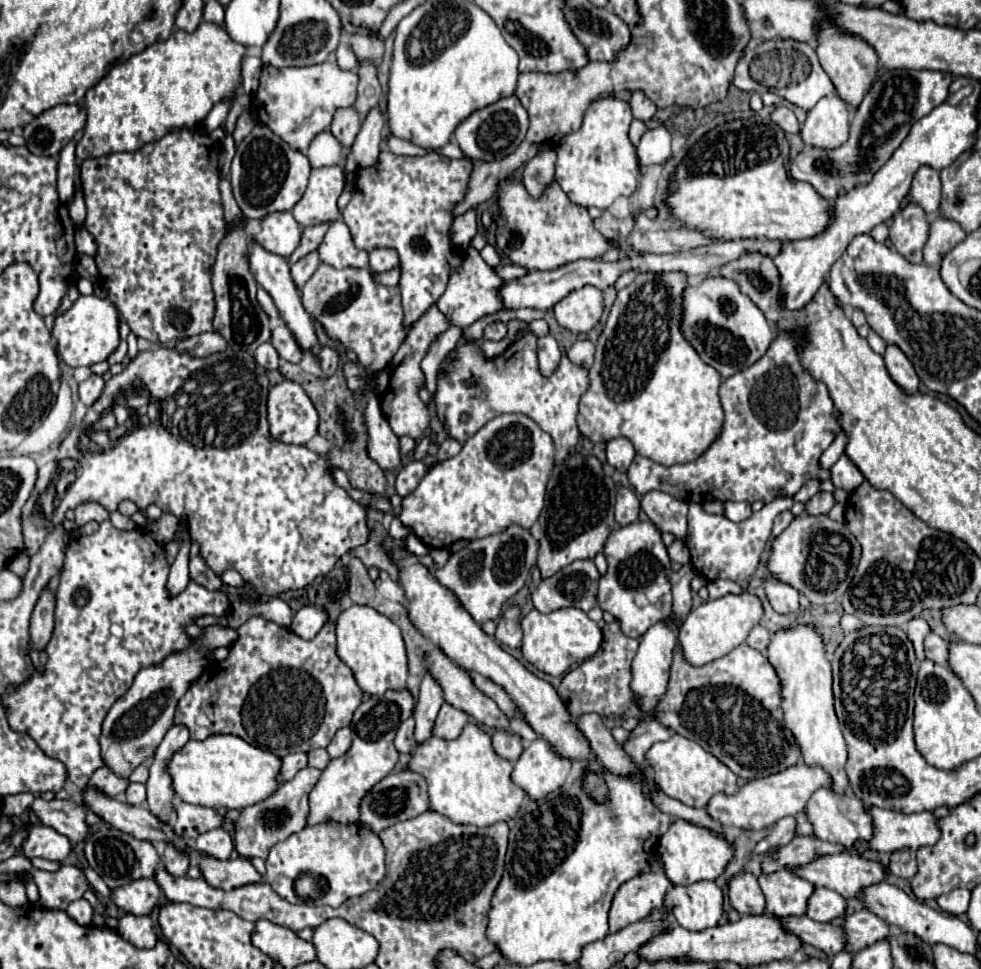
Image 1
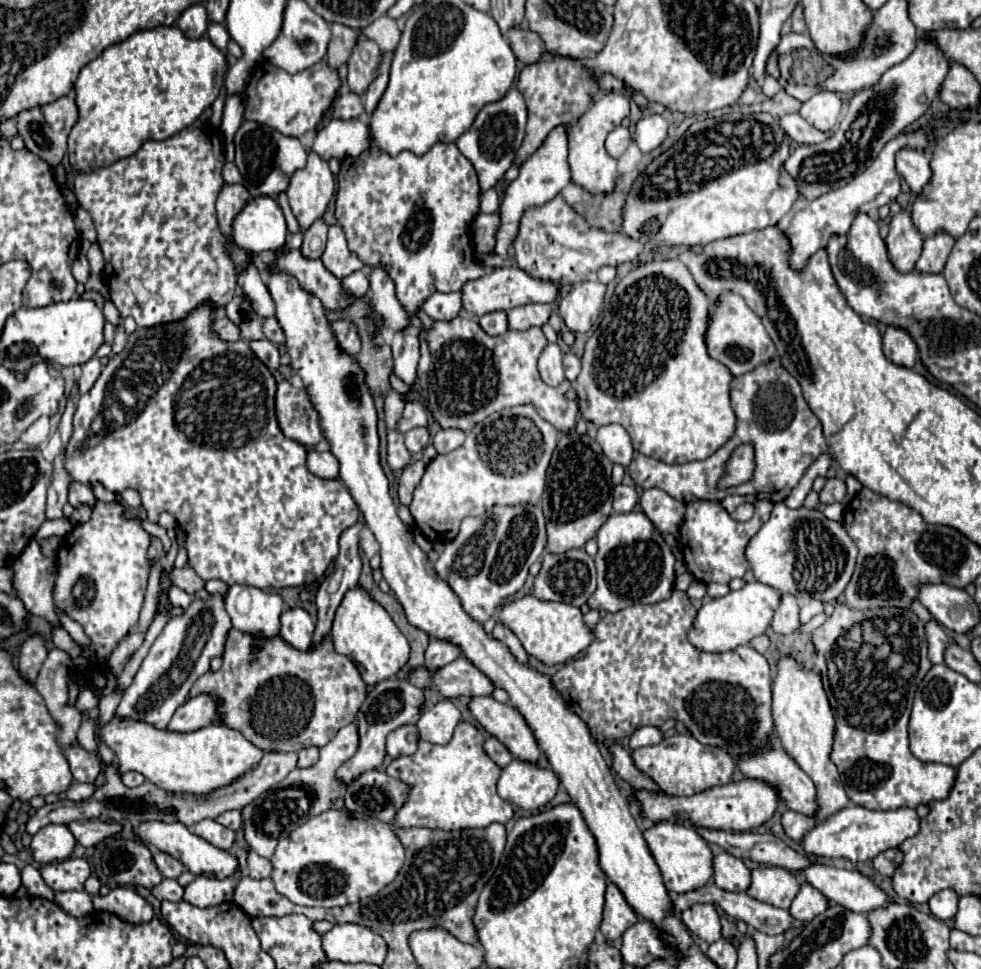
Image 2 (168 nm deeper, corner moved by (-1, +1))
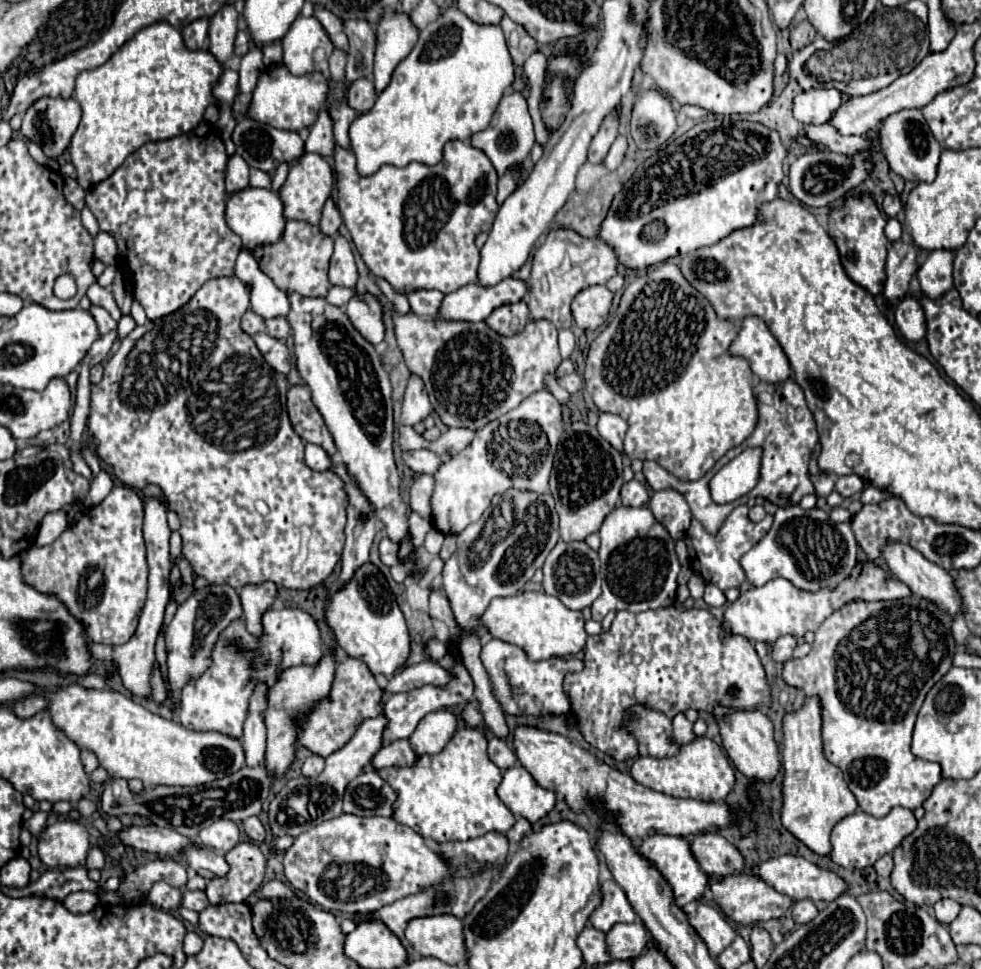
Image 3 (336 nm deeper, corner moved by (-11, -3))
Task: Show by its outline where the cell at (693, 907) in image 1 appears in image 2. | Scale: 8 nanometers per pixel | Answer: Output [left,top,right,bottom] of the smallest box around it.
[682,904,720,942]

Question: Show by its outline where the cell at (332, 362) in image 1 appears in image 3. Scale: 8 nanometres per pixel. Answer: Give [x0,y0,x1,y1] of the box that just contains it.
[346,292,384,346]

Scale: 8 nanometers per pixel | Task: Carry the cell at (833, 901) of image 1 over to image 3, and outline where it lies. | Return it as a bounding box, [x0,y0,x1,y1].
[792,900,818,924]

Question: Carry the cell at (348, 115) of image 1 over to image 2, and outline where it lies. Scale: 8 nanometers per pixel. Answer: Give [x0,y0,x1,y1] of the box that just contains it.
[332,90,364,120]

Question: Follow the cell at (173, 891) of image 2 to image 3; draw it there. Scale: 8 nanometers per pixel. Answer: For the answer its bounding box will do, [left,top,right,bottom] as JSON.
[182,890,210,912]

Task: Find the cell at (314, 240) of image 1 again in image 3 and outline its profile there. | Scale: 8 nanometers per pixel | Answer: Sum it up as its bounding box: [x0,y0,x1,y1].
[272,164,288,192]

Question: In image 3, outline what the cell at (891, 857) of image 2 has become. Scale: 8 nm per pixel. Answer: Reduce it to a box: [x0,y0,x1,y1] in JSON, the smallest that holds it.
[874,854,894,878]

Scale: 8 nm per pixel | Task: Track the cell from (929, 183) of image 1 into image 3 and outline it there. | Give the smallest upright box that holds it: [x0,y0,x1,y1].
[878,110,942,184]

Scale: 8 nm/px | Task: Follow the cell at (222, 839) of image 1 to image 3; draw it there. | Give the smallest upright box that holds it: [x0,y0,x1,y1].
[198,820,238,854]

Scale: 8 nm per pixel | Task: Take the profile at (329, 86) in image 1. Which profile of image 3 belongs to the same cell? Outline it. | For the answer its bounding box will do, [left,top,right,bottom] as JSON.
[246,64,328,130]

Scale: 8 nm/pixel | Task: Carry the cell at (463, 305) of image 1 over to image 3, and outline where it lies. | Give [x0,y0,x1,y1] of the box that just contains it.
[406,290,444,318]

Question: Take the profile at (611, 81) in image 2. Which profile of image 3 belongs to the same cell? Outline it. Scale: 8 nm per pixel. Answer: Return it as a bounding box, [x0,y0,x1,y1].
[500,16,536,66]

